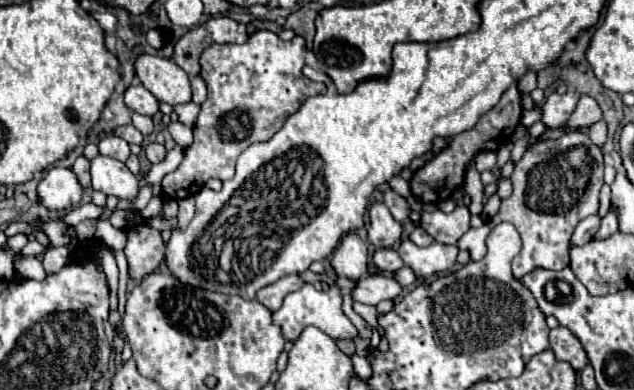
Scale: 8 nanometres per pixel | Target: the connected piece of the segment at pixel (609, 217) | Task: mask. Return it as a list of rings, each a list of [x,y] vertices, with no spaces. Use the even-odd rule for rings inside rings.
[[[612,204],[610,210],[608,210],[608,214],[602,218],[602,226],[596,232],[596,236],[598,238],[606,238],[606,236],[614,234],[616,230],[618,230],[618,214],[614,214],[614,204]]]

